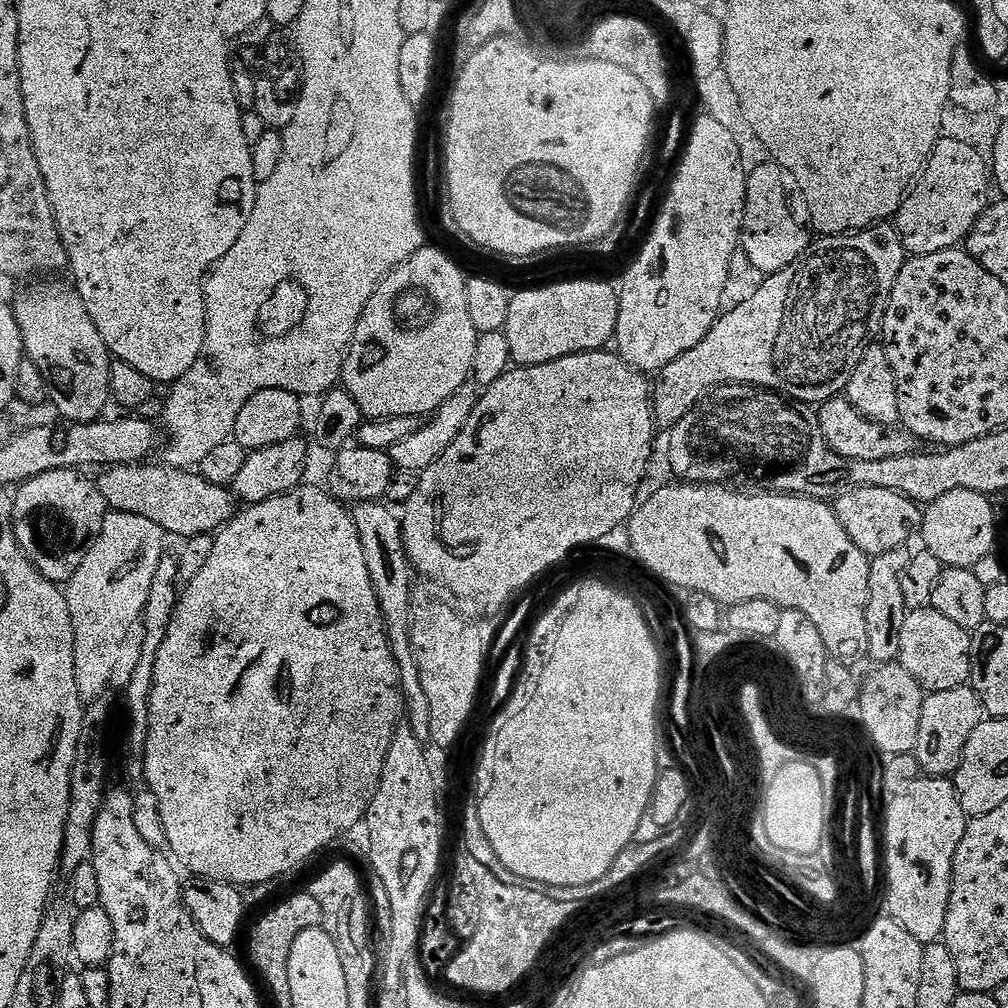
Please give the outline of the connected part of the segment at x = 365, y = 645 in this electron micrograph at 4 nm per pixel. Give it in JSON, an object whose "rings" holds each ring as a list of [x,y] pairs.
{"rings":[[[307,486],[296,488],[278,498],[270,498],[261,504],[249,504],[243,510],[237,511],[232,521],[215,533],[214,550],[210,553],[210,559],[206,562],[204,569],[193,580],[183,585],[176,601],[176,609],[170,618],[170,626],[166,630],[166,638],[162,641],[162,650],[158,650],[158,658],[154,662],[154,684],[150,690],[150,706],[148,707],[148,730],[143,737],[145,740],[142,776],[148,779],[147,791],[152,792],[158,804],[158,810],[162,814],[162,826],[166,826],[166,838],[168,839],[167,847],[172,848],[173,852],[171,855],[181,865],[184,863],[192,871],[191,875],[196,878],[221,880],[237,886],[279,881],[280,876],[286,875],[291,868],[306,863],[315,852],[322,851],[327,844],[334,843],[343,832],[350,831],[359,820],[361,823],[365,819],[368,803],[372,800],[372,795],[376,793],[376,787],[382,778],[386,750],[390,750],[390,742],[401,727],[402,713],[405,708],[404,693],[400,690],[400,671],[394,662],[394,654],[390,650],[388,629],[384,626],[382,610],[374,594],[374,582],[370,582],[370,569],[366,566],[366,554],[362,552],[362,538],[358,538],[358,530],[352,521],[351,511],[341,501],[334,499],[323,487],[307,488]]]}

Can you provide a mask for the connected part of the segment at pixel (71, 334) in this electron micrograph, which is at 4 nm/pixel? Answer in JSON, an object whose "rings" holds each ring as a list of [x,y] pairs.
{"rings":[[[56,282],[33,283],[36,284],[33,288],[26,289],[17,300],[14,300],[18,330],[22,334],[27,359],[32,360],[34,366],[42,370],[42,378],[46,378],[51,407],[56,407],[65,416],[65,421],[73,424],[88,424],[92,420],[101,419],[105,415],[104,407],[110,404],[108,383],[112,360],[102,334],[98,334],[98,326],[94,326],[75,287],[71,283],[52,283]]]}

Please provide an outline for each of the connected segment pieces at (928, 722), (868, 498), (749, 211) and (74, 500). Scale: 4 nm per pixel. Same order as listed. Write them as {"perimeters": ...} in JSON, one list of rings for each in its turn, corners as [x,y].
{"perimeters":[[[[968,684],[954,690],[929,692],[922,702],[922,718],[918,718],[918,742],[914,753],[921,773],[948,778],[955,773],[970,734],[985,719],[984,704],[980,696]]],[[[853,488],[840,493],[834,500],[834,511],[838,522],[850,534],[854,546],[868,557],[881,556],[895,548],[905,547],[912,535],[921,531],[924,513],[921,505],[909,496],[898,494],[894,490],[881,488]]],[[[769,162],[747,173],[746,202],[744,203],[744,221],[740,227],[739,247],[750,258],[753,269],[760,274],[781,272],[789,268],[799,256],[810,247],[809,229],[796,221],[792,208],[788,205],[788,192],[784,189],[786,173],[779,164]]],[[[74,468],[50,470],[38,474],[32,480],[25,480],[15,489],[12,502],[12,529],[16,541],[24,556],[37,568],[46,579],[64,586],[70,578],[74,578],[74,570],[82,566],[82,558],[94,546],[98,534],[102,534],[102,522],[110,509],[102,498],[99,487],[87,480],[83,471]]]]}

